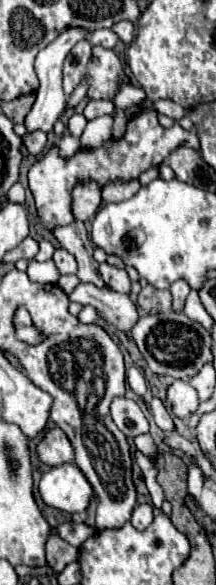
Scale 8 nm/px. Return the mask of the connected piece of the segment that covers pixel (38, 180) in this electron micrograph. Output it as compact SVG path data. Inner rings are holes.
M145 100L141 104L141 114L133 116L127 122L125 134L121 138L109 138L99 148L93 150L77 150L71 158L63 158L59 154L57 146L51 146L31 168L29 168L29 188L35 198L37 216L45 230L53 232L57 226L71 224L73 212L71 212L71 192L75 184L79 182L95 182L99 188L105 188L111 182L129 182L137 180L145 170L161 166L163 160L179 146L189 146L193 150L199 150L199 138L191 130L169 130L163 128L157 120L159 112L153 108L151 100Z

